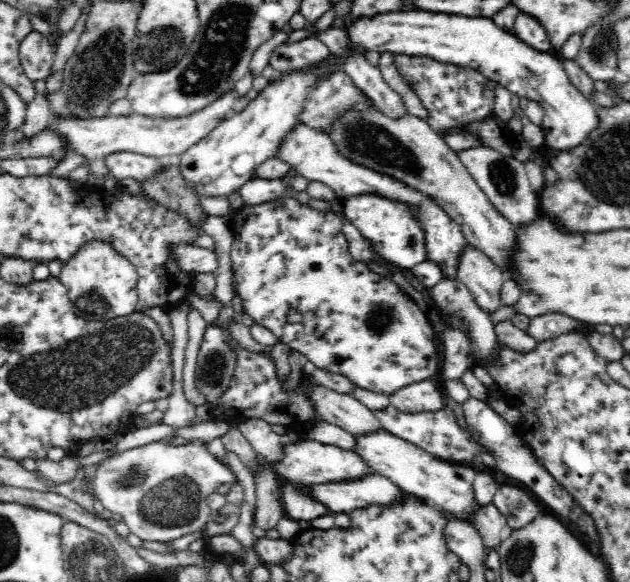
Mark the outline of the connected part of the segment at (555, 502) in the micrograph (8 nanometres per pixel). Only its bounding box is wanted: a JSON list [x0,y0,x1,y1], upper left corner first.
[462,396,600,543]

